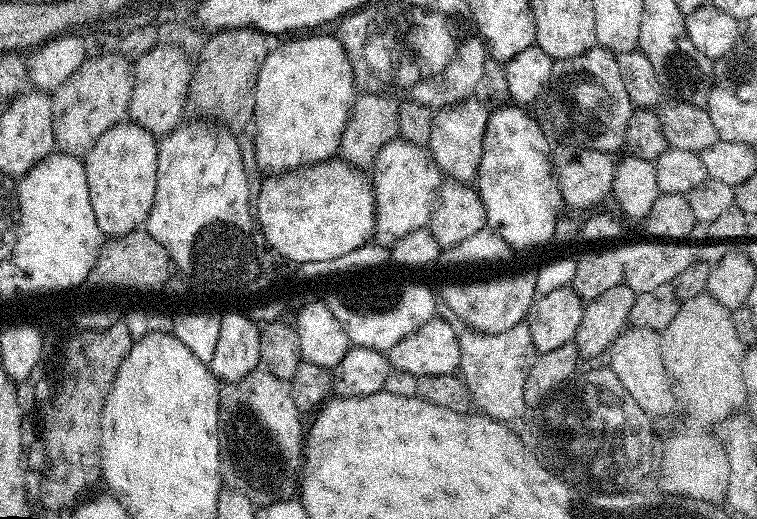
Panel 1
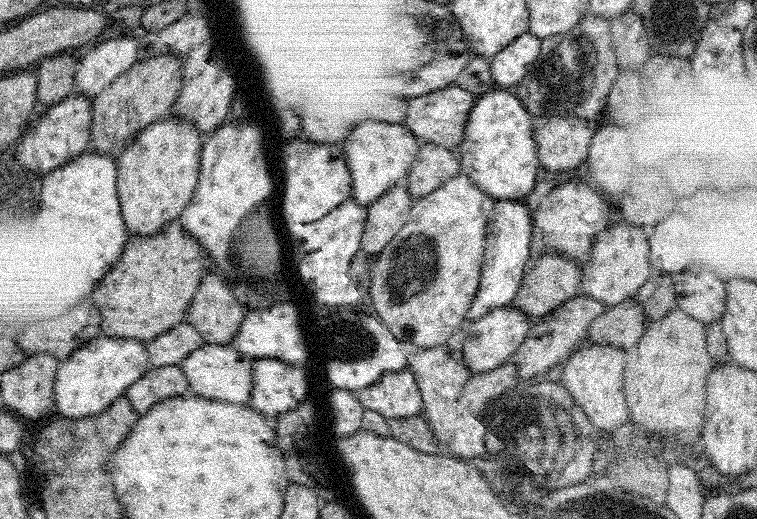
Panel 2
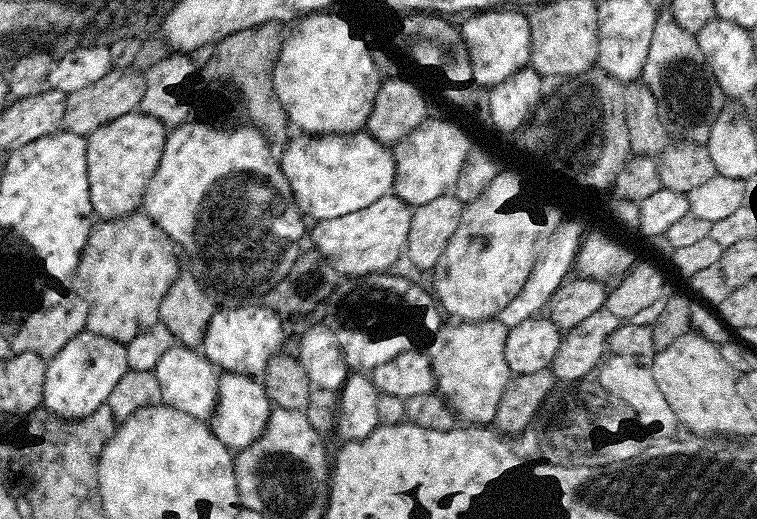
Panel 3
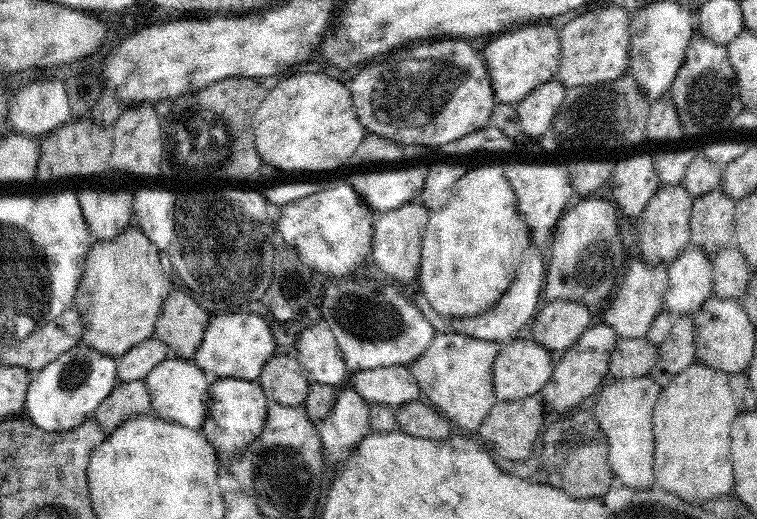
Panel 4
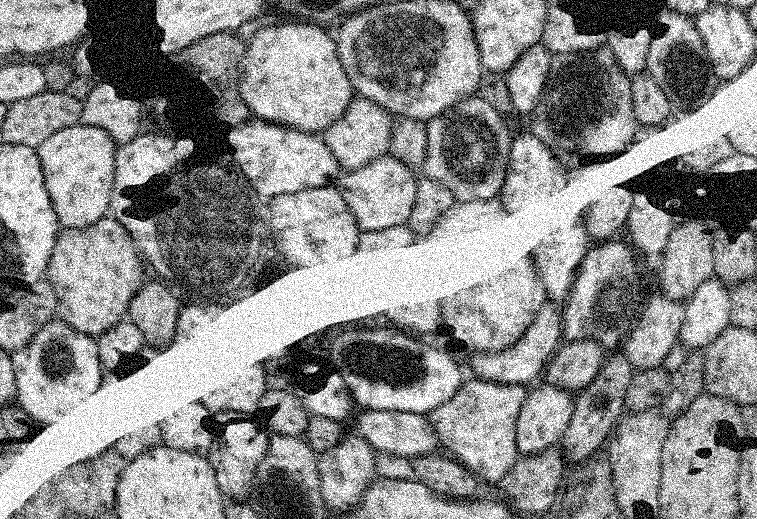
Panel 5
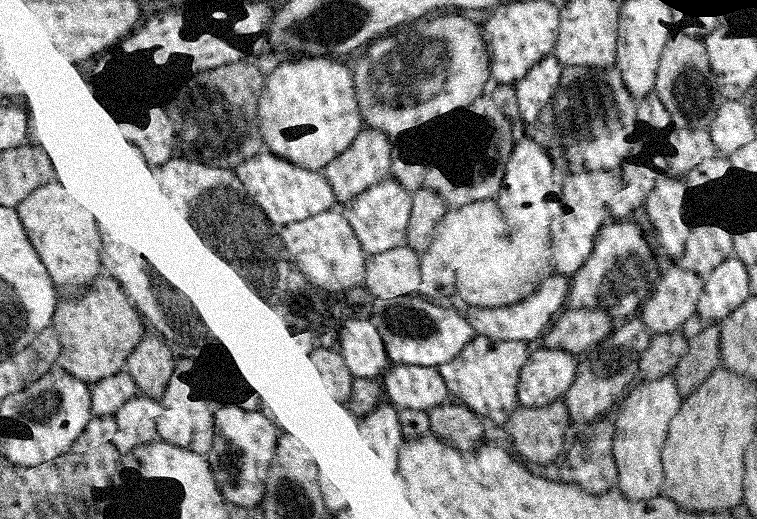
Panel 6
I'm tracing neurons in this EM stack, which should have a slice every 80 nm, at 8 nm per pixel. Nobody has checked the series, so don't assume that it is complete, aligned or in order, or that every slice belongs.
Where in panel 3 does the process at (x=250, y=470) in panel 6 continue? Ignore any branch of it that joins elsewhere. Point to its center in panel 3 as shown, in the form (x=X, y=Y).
(x=244, y=408)

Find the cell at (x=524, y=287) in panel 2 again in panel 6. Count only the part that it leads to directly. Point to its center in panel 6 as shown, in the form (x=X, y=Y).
(x=579, y=330)

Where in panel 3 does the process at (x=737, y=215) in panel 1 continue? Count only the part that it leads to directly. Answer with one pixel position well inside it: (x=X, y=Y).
(x=703, y=254)

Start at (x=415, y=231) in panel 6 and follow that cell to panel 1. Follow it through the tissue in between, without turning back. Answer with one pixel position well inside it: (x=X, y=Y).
(x=459, y=213)

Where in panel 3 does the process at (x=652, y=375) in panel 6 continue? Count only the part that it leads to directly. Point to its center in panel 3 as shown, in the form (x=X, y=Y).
(x=634, y=340)

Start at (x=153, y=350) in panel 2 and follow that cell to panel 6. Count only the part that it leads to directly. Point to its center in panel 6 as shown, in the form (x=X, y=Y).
(x=108, y=396)

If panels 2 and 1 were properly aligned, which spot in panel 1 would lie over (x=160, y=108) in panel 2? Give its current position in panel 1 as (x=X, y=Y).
(x=114, y=119)

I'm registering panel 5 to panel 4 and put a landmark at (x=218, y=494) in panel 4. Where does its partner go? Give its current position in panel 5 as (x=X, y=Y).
(x=221, y=509)

